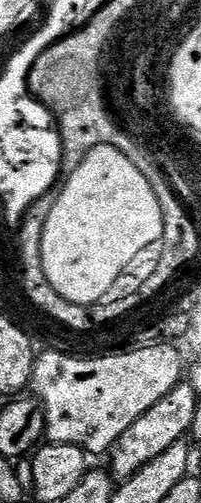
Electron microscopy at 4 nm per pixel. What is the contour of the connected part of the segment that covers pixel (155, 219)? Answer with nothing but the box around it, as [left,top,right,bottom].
[43,145,163,306]

